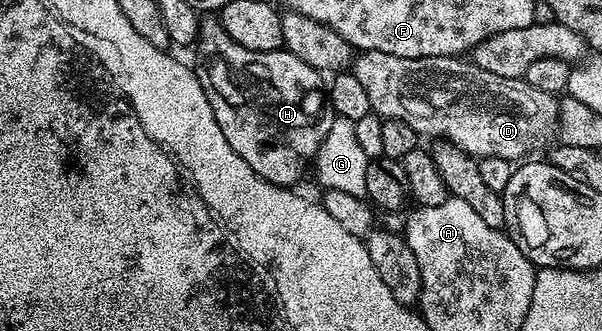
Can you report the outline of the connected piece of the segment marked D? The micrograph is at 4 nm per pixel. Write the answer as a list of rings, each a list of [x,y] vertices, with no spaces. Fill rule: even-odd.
[[[366,50],[355,55],[354,61],[350,67],[351,73],[358,76],[358,81],[364,85],[367,94],[370,95],[370,104],[372,105],[372,113],[380,115],[381,118],[393,118],[394,120],[402,120],[406,124],[410,124],[410,128],[414,128],[414,132],[418,136],[429,134],[432,140],[447,140],[453,142],[458,148],[462,148],[473,158],[479,160],[486,156],[502,156],[502,160],[510,160],[513,164],[519,163],[521,160],[527,159],[535,150],[543,151],[549,145],[548,141],[552,137],[557,137],[558,127],[560,124],[560,102],[557,95],[550,92],[541,92],[538,88],[530,88],[530,84],[523,78],[507,78],[506,76],[494,76],[494,72],[486,72],[482,68],[478,68],[470,60],[465,60],[460,56],[447,58],[446,56],[430,56],[429,58],[403,58],[402,56],[390,56],[390,52],[378,52],[377,50]]]

